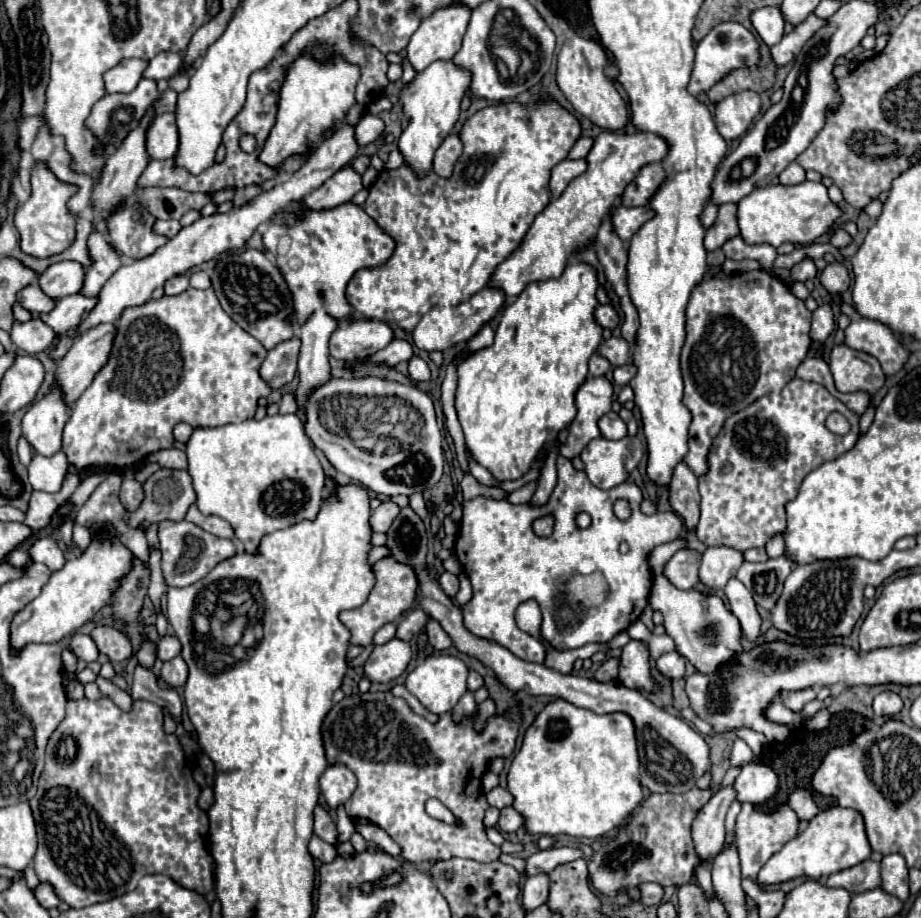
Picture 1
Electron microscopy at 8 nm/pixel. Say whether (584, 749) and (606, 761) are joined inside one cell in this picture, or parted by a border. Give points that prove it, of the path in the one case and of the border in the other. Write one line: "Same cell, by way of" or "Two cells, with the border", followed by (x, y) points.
Same cell, by way of (585, 753)

